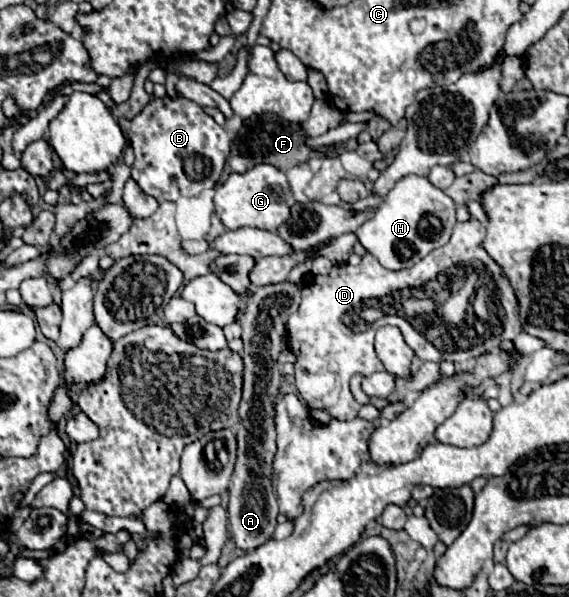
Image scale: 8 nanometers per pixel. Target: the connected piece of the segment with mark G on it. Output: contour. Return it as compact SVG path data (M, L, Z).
M258 164L244 174L230 174L224 184L216 188L214 194L214 208L218 218L228 230L236 230L242 226L262 228L274 232L282 222L288 220L290 208L294 204L292 190L288 186L286 174L270 164Z

